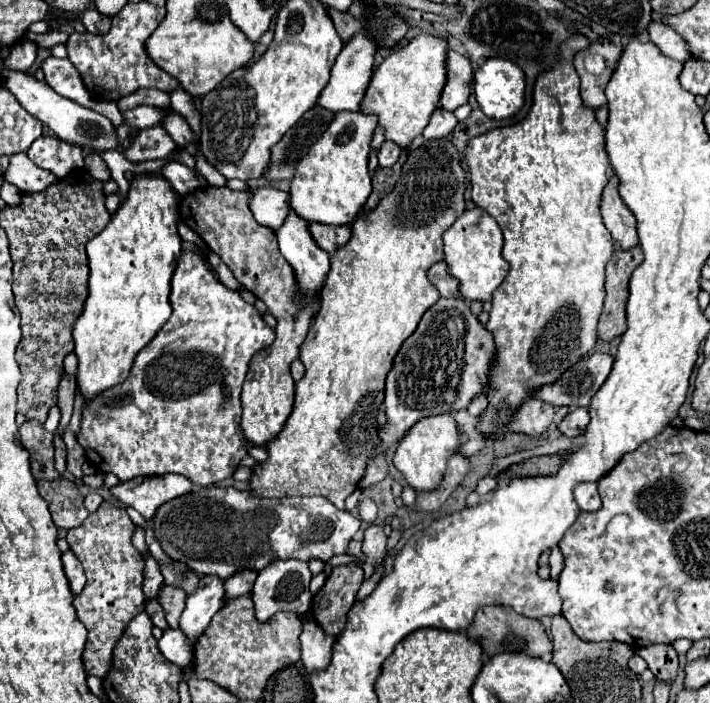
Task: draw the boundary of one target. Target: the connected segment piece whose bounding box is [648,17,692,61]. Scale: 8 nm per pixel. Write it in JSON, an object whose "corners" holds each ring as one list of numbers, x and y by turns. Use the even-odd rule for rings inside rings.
{"corners":[[654,17,650,21,648,27,648,37,652,41,656,41,656,45,660,47,660,51,664,51,664,55,678,59,678,61,688,61,692,57,688,43,684,41,684,37,680,33,676,33,670,25,666,25,662,19]]}

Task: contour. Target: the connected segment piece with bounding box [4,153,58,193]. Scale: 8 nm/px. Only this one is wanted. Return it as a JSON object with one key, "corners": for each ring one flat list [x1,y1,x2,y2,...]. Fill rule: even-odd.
{"corners":[[16,153,10,157,10,167,4,173,4,181,14,183,24,193,36,193,36,191,44,191,48,185,56,183,58,179,50,171,36,167,26,153]]}

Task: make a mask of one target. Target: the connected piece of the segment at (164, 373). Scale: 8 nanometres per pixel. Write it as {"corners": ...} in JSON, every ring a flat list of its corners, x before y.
{"corners":[[184,251,178,259,172,277,170,303,174,309,170,321,166,321,158,335,136,355,128,379,98,393,86,403,76,439,96,471,114,473,122,483,132,477,178,473,196,485,208,487,230,479,240,461,248,455,248,441,240,429,242,385,252,357,270,347,276,333,238,291,232,291,214,279,200,253]]}

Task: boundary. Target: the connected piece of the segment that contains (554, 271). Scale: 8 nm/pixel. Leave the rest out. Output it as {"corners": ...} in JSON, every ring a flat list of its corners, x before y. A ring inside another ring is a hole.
{"corners":[[572,35,572,39,562,47,558,65,538,77,534,87,534,105,526,119,512,127,492,129,490,133,474,137,466,147,472,201,490,213,500,225,504,233,502,255,510,263,504,283,492,297,492,311,486,323,496,351,488,375,488,407,478,417,476,431,486,435,490,441,502,441,506,435,506,423,512,421,518,405,530,399,530,393,542,389,542,385,558,381,560,373,574,367,598,341,596,325,606,299,604,267,612,255,614,241,600,217,600,199,602,189,608,183,610,167,604,129,596,123,594,111,584,107,578,91,580,79,572,67,574,53,586,47,586,37]]}

